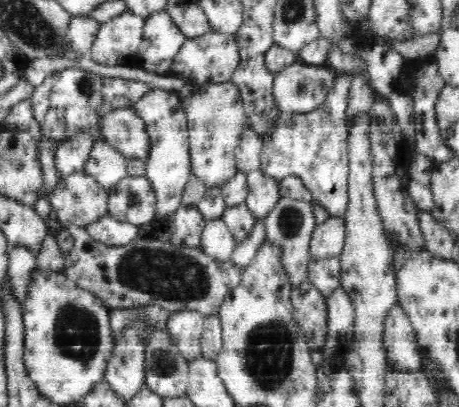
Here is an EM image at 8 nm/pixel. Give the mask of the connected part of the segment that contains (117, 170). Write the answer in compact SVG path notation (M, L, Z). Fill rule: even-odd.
M97 139L83 172L93 178L103 190L110 191L128 176L127 159L104 140Z

